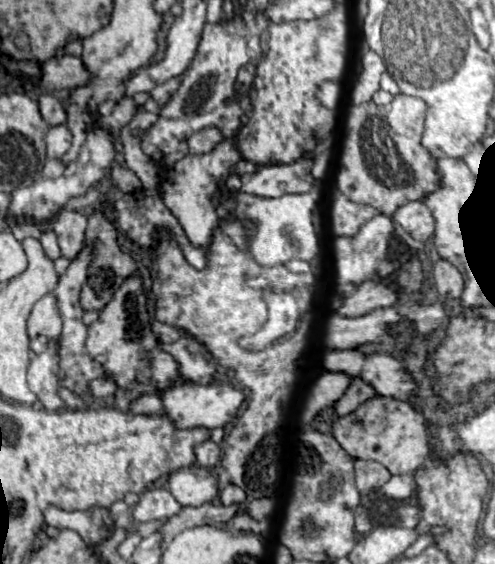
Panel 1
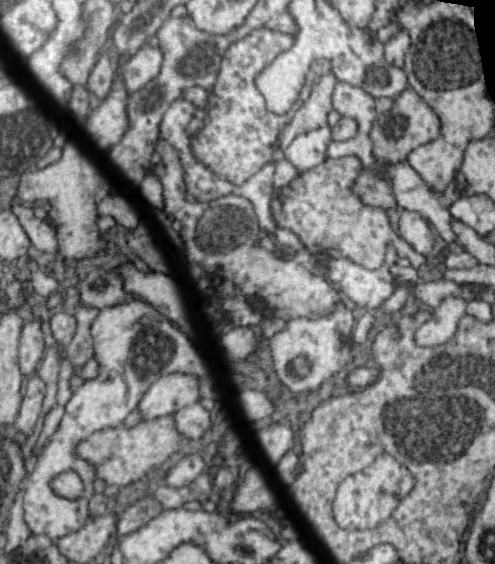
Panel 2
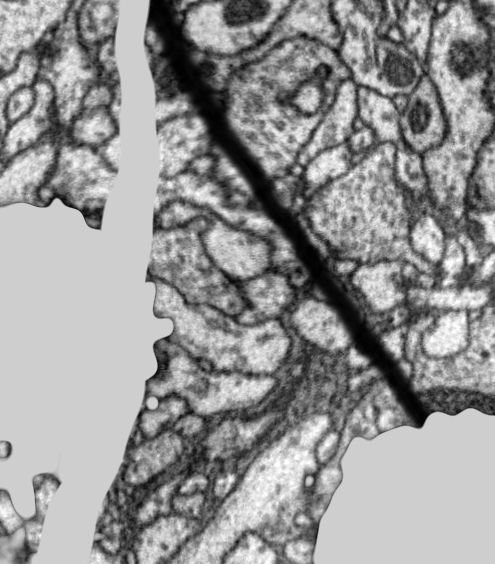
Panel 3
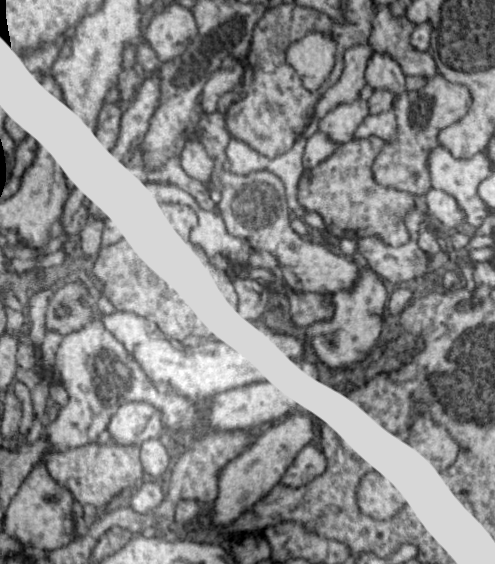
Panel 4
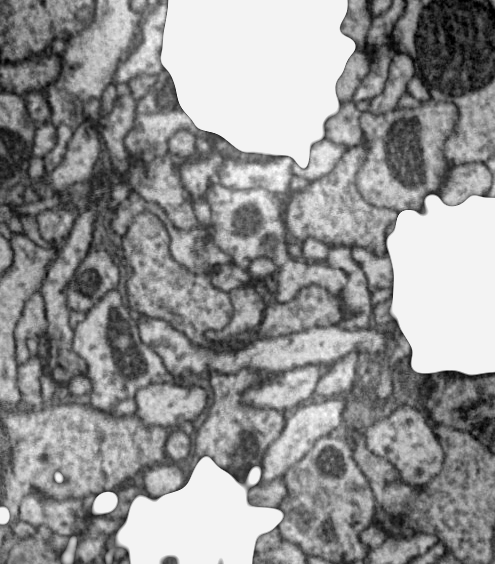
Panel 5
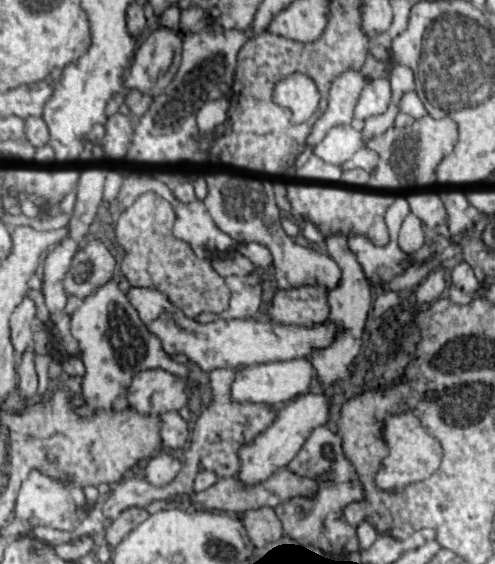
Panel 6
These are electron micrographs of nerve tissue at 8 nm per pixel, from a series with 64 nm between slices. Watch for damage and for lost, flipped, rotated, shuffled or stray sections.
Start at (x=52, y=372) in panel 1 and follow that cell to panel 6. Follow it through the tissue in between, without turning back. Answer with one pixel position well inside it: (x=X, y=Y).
(x=28, y=380)

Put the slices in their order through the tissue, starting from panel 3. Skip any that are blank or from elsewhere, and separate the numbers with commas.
3, 2, 4, 6, 5, 1

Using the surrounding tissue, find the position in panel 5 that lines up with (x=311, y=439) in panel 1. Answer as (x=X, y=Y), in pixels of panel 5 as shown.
(x=340, y=445)

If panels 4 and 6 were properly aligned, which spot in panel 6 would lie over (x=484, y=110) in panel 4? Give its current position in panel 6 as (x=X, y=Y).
(x=469, y=146)

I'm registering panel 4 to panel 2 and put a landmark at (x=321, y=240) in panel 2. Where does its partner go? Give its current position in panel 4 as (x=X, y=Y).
(x=346, y=220)

